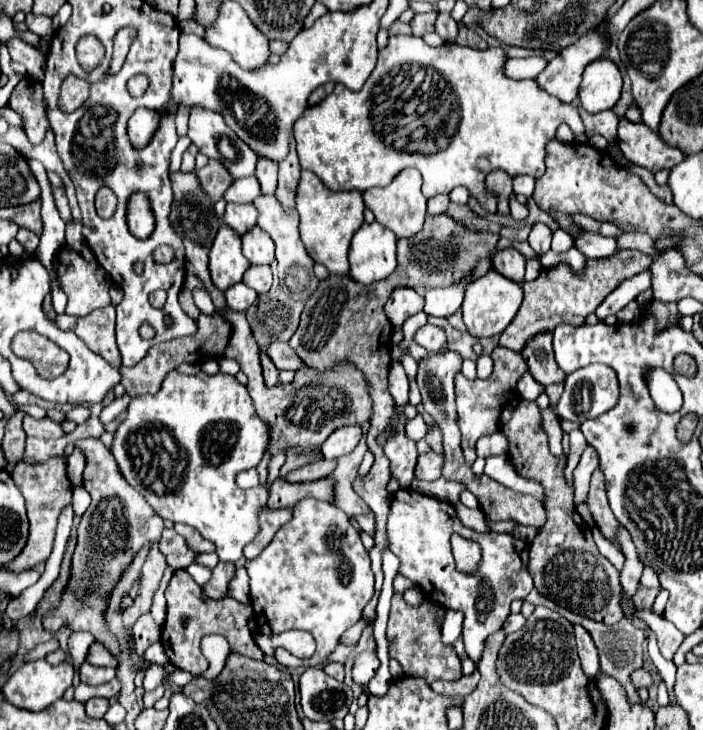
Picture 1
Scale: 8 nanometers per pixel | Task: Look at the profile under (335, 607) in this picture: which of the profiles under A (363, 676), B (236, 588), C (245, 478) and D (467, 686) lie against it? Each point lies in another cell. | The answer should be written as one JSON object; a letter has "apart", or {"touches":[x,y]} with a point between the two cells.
{"A":"apart","B":{"touches":[248,584]},"C":"apart","D":"apart"}

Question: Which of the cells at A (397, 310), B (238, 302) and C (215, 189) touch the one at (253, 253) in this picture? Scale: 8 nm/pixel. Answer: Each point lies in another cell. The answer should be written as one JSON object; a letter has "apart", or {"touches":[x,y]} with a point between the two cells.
{"A":"apart","B":"apart","C":"apart"}

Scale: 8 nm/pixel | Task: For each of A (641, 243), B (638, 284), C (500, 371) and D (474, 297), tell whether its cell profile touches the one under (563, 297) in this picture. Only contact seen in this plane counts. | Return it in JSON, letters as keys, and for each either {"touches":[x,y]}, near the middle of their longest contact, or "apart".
{"A":{"touches":[637,250]},"B":{"touches":[618,286]},"C":{"touches":[509,349]},"D":{"touches":[517,310]}}

